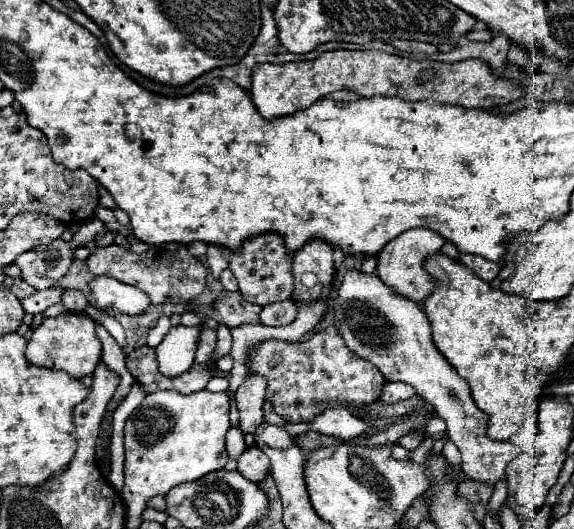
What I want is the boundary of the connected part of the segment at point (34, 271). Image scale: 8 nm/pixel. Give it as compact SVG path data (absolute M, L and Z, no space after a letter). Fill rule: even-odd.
M62 239L52 241L44 247L34 247L16 257L16 265L22 269L22 279L36 289L48 289L58 283L62 275L66 275L72 263L72 243Z

